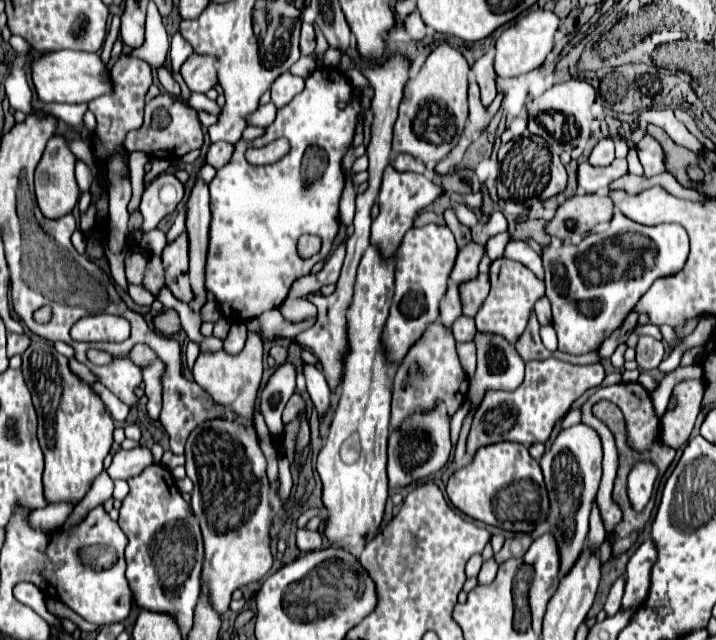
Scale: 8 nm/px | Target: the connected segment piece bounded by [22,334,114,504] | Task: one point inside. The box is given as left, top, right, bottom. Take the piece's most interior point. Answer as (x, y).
(74, 430)

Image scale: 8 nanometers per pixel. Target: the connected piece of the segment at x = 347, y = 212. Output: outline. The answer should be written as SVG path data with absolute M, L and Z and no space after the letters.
M348 178L346 186L344 186L344 192L342 192L342 198L340 198L340 224L344 224L344 226L352 224L354 210L356 210L354 198L356 198L356 190L354 190L350 178Z

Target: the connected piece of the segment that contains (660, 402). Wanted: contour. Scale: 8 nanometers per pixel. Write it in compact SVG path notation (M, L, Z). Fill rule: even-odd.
M673 385L659 386L652 394L652 403L658 416L662 416L667 409L667 405L673 390Z

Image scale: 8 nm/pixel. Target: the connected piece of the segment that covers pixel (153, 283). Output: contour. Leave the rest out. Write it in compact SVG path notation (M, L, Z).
M150 258L146 272L144 272L144 280L142 286L154 294L154 298L160 294L160 290L164 288L164 266L160 258Z

